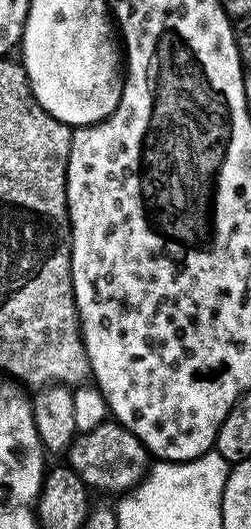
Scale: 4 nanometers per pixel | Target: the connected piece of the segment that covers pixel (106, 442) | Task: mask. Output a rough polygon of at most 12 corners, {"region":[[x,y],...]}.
{"region":[[106,420],[77,433],[67,465],[85,487],[131,491],[150,466],[144,445]]}

